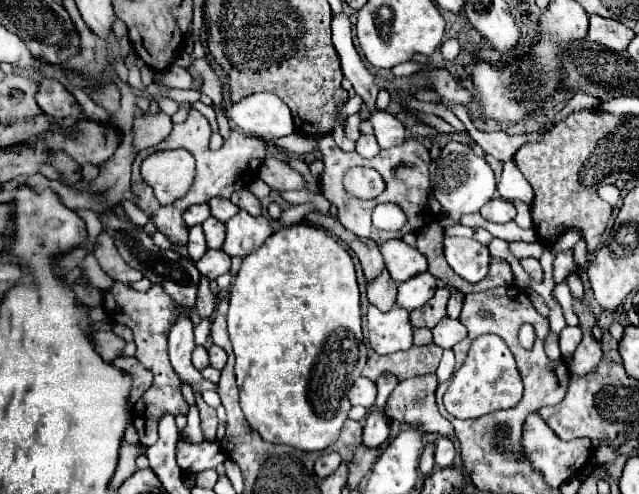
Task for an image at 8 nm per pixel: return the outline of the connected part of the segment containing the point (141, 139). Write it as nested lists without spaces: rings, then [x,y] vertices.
[[[146,114],[146,118],[136,120],[134,122],[134,150],[140,152],[140,150],[156,146],[168,136],[172,126],[174,126],[172,118],[166,114],[156,114],[156,116]]]

